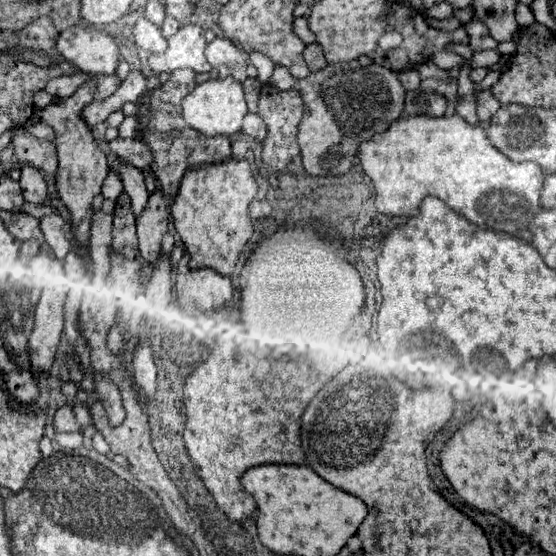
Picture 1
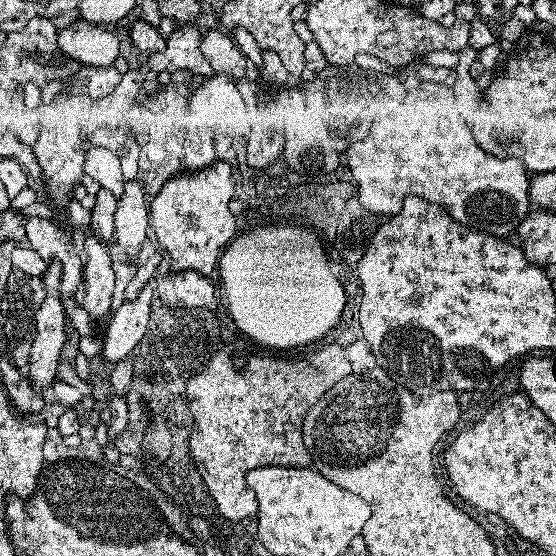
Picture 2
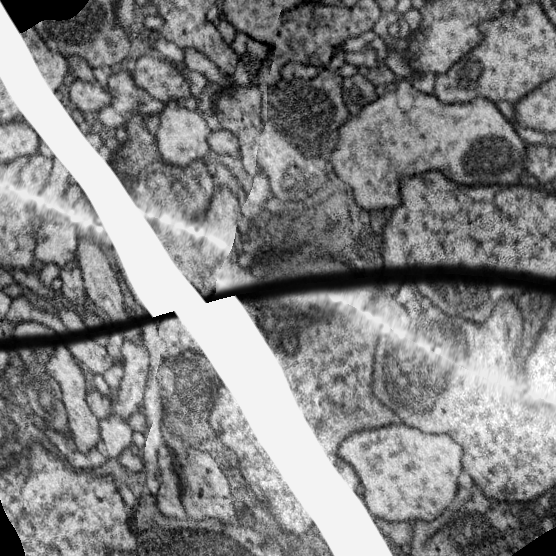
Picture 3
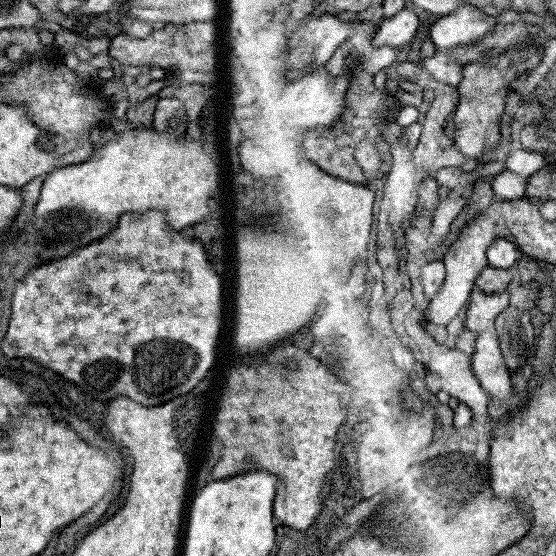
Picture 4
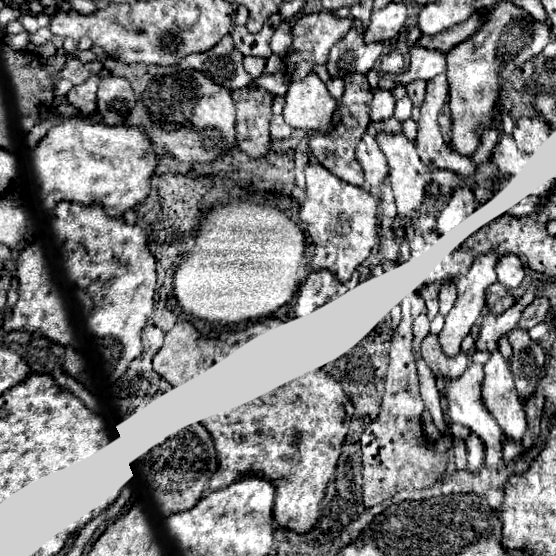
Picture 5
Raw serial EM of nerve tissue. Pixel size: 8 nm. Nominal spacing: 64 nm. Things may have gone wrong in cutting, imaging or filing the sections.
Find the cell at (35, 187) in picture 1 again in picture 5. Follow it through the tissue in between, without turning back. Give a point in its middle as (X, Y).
(508, 159)

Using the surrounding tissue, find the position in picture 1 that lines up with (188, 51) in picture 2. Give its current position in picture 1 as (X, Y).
(191, 53)

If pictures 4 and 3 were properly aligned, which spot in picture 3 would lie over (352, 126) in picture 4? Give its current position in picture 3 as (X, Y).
(165, 178)

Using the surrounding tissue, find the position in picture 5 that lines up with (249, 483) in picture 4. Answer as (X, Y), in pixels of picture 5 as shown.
(248, 490)

